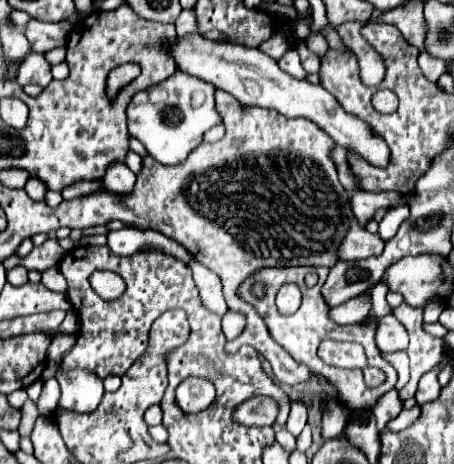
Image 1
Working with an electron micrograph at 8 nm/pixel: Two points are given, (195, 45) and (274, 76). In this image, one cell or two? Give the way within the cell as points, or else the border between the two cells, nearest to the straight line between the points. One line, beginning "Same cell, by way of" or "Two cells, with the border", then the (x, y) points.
Same cell, by way of (206, 59)

